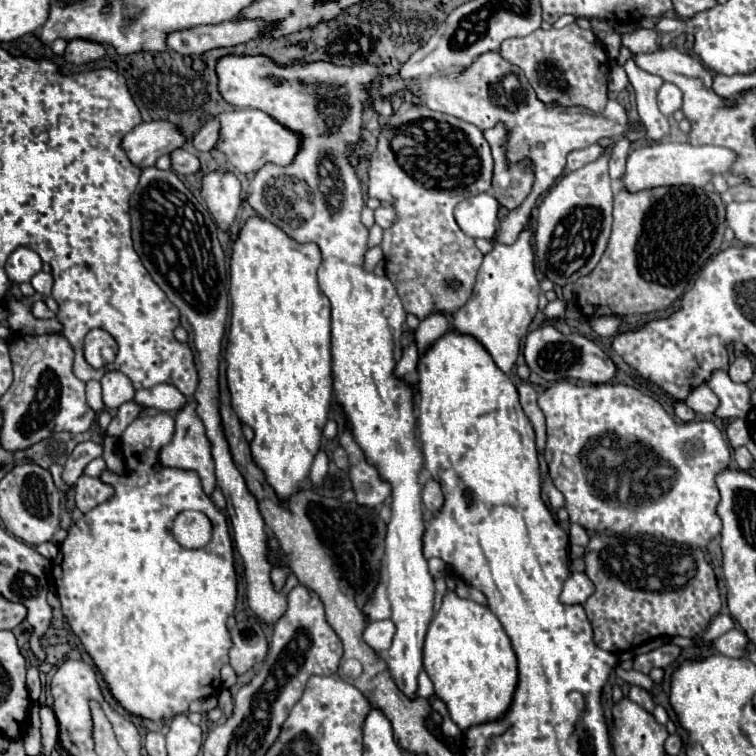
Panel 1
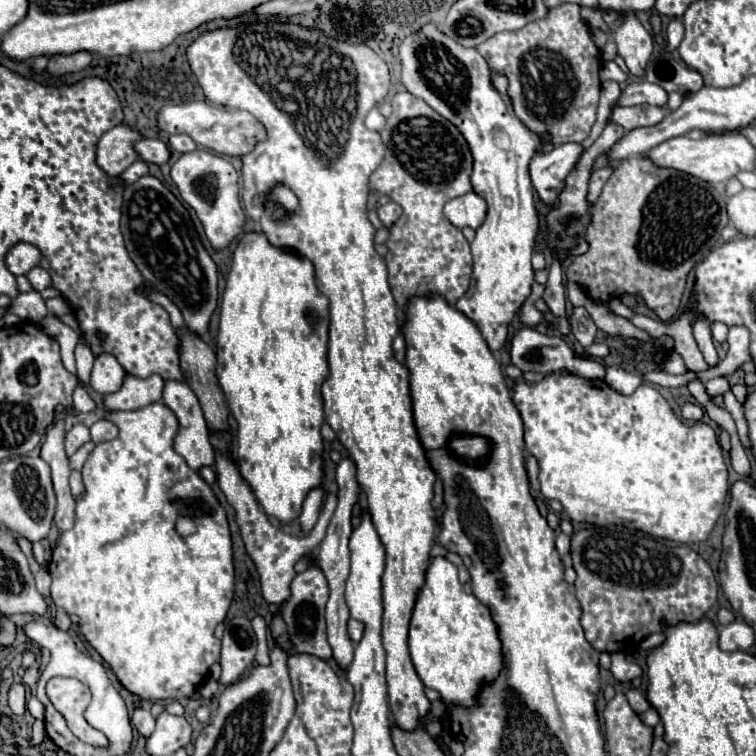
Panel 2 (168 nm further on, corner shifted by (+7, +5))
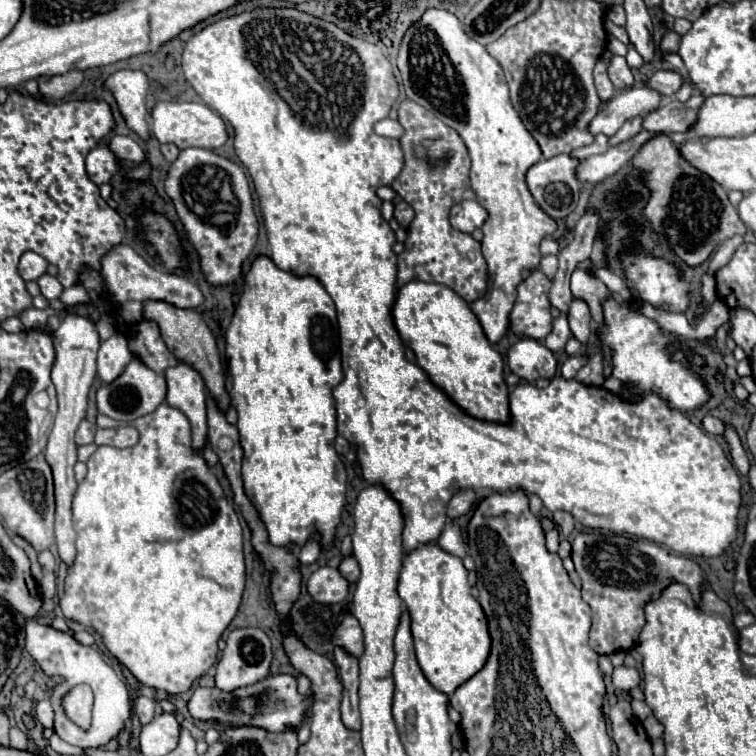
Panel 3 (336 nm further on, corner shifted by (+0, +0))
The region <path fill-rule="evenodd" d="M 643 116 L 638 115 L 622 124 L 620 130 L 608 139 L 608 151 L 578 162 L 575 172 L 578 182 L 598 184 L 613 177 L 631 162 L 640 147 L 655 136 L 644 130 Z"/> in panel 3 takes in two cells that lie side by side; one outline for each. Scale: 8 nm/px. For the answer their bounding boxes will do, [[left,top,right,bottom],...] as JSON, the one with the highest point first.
[[608,115,644,145],[576,130,655,184]]

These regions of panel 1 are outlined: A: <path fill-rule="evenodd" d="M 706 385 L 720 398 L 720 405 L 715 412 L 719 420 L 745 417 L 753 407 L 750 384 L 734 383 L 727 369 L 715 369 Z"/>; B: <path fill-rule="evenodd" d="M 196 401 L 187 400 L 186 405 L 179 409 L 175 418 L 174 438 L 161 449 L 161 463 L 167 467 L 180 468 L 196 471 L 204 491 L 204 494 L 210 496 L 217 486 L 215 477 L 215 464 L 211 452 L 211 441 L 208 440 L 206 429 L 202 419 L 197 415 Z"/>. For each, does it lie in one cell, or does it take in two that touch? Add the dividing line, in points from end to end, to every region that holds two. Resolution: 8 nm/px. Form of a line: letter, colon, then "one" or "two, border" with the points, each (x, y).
A: one
B: one

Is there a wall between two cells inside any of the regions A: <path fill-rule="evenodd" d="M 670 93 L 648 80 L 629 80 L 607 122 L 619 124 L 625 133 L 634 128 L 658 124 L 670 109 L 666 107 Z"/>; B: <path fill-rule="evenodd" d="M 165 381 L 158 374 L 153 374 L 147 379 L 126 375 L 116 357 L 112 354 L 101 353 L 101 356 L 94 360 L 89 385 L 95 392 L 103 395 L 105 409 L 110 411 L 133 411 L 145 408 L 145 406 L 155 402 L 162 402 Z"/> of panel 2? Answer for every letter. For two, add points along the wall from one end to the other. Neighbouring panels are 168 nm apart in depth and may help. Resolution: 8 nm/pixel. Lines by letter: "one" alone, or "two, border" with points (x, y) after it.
A: two, border (616, 105), (649, 103), (658, 107), (665, 107)
B: two, border (125, 374), (120, 387), (116, 391), (109, 392), (104, 397)

